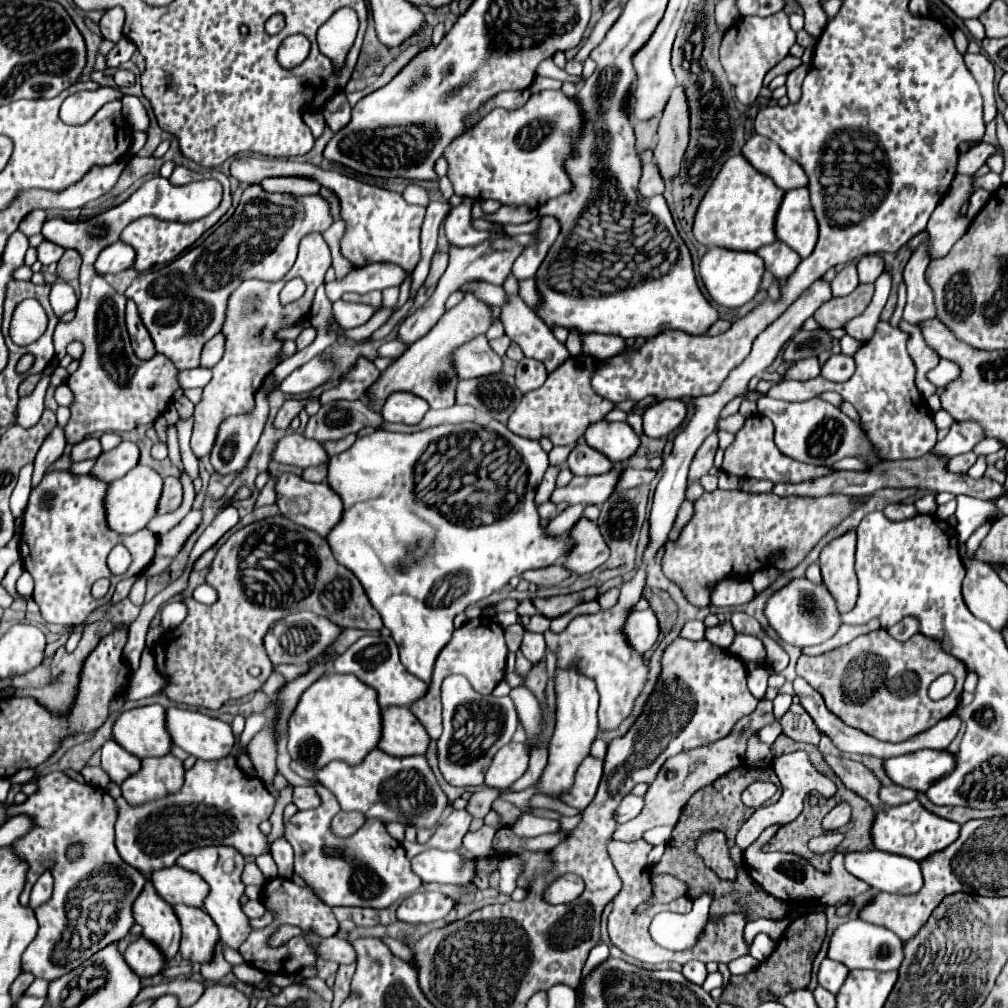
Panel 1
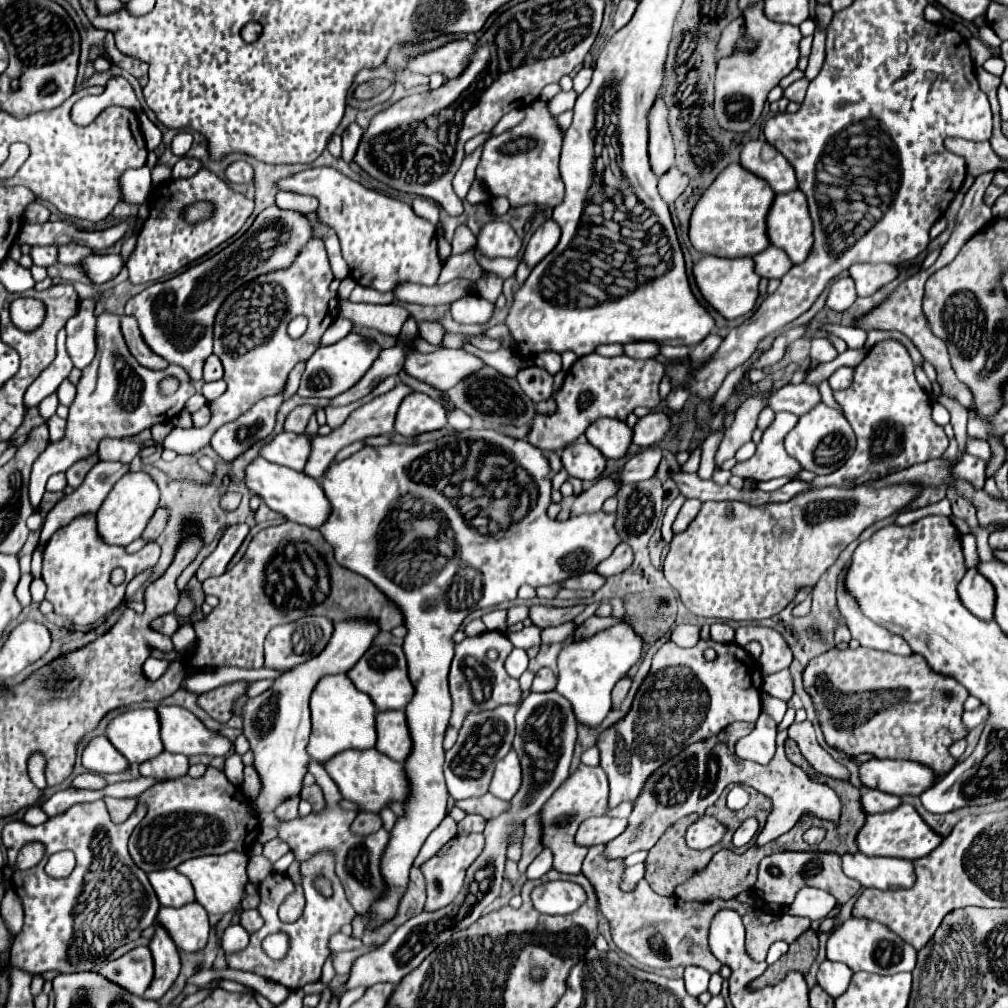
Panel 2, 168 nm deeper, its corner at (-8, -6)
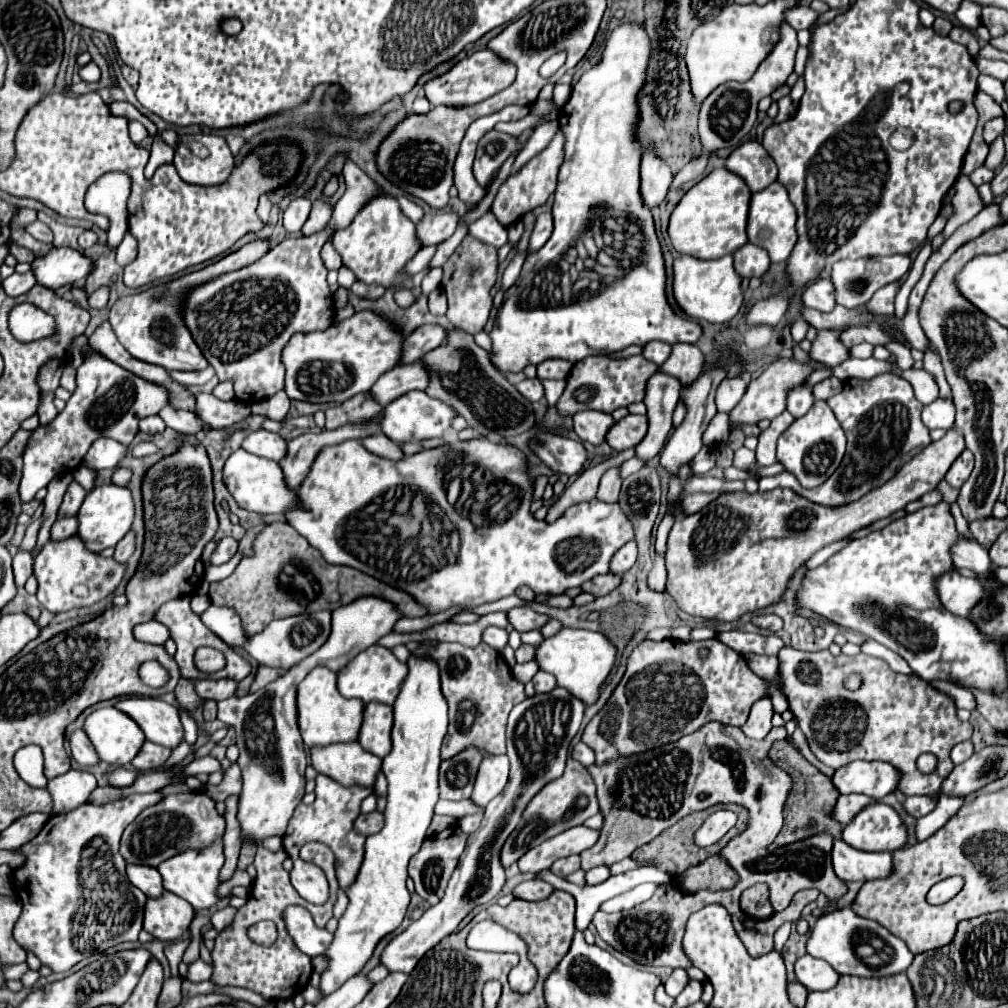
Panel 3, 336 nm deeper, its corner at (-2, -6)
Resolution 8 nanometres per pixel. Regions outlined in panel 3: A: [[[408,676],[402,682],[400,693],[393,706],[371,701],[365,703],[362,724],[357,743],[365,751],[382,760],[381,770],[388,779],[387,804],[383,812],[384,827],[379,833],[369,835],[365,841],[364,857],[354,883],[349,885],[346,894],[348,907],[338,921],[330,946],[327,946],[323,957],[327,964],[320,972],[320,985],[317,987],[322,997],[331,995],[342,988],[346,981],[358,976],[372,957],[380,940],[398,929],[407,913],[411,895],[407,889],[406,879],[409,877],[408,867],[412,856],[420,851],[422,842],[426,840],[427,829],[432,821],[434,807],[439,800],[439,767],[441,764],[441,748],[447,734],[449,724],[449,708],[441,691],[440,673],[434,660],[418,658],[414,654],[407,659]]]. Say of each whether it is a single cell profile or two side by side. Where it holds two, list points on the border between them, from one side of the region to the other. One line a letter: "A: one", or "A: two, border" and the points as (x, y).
A: two, border (393, 706), (390, 732), (391, 749), (382, 760)

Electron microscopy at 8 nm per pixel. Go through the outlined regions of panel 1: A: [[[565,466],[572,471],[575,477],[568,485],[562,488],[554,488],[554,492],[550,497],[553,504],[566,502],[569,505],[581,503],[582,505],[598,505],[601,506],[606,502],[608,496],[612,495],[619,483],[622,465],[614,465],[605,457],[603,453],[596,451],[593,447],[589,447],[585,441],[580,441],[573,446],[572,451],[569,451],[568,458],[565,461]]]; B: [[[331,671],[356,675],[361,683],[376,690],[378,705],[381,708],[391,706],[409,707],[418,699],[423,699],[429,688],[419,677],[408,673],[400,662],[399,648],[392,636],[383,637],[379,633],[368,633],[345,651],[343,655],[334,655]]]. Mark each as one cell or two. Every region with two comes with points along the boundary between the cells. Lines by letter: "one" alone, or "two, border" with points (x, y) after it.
A: two, border (614, 465), (601, 474), (575, 476)
B: one

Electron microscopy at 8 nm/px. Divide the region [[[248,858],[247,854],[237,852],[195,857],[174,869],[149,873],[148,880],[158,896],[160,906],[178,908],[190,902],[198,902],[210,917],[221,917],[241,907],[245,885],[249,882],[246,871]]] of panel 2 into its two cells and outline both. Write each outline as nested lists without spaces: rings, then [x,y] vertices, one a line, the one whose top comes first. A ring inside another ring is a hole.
[[[237,852],[205,855],[184,861],[175,869],[191,881],[196,897],[195,902],[200,903],[210,917],[221,917],[241,907],[240,903],[245,896],[245,885],[249,882],[246,871],[248,858],[247,854]]]
[[[175,868],[149,873],[148,880],[158,896],[160,906],[178,908],[196,900],[191,881]]]

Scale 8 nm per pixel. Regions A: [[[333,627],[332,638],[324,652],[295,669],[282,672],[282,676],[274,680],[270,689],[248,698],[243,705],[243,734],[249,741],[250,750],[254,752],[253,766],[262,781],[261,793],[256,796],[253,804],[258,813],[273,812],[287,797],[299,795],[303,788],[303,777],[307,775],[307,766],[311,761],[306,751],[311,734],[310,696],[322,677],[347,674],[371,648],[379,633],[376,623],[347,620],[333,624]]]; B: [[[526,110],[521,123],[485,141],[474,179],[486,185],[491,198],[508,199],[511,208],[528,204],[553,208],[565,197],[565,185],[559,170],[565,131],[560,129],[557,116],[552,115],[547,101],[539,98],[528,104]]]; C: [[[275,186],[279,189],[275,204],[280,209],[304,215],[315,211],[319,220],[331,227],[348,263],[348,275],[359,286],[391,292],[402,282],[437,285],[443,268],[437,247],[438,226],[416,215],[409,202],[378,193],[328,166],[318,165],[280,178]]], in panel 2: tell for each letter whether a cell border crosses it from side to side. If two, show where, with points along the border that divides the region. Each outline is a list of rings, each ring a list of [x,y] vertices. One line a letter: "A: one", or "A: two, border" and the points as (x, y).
A: one
B: one
C: two, border (279, 190), (294, 191), (313, 196), (318, 201), (315, 211)

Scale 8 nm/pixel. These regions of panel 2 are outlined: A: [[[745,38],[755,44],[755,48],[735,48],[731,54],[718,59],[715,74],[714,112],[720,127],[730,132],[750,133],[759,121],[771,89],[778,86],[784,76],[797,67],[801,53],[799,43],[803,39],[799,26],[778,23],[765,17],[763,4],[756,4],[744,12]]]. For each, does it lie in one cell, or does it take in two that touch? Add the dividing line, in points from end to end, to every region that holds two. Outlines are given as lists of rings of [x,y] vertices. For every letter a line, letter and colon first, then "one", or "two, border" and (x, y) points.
A: one

